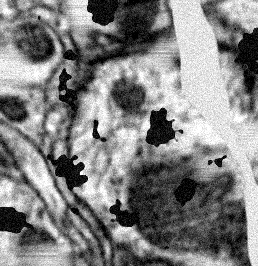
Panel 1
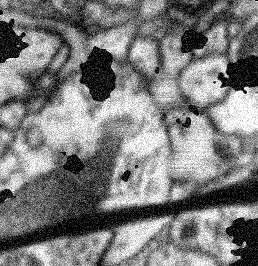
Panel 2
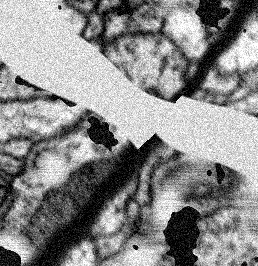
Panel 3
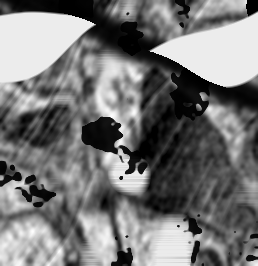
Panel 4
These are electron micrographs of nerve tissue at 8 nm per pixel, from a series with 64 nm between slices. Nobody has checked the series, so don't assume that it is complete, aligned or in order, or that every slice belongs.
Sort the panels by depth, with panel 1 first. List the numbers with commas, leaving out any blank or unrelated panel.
1, 2, 3, 4

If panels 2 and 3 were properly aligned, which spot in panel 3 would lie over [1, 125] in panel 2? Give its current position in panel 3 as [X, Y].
[4, 154]

